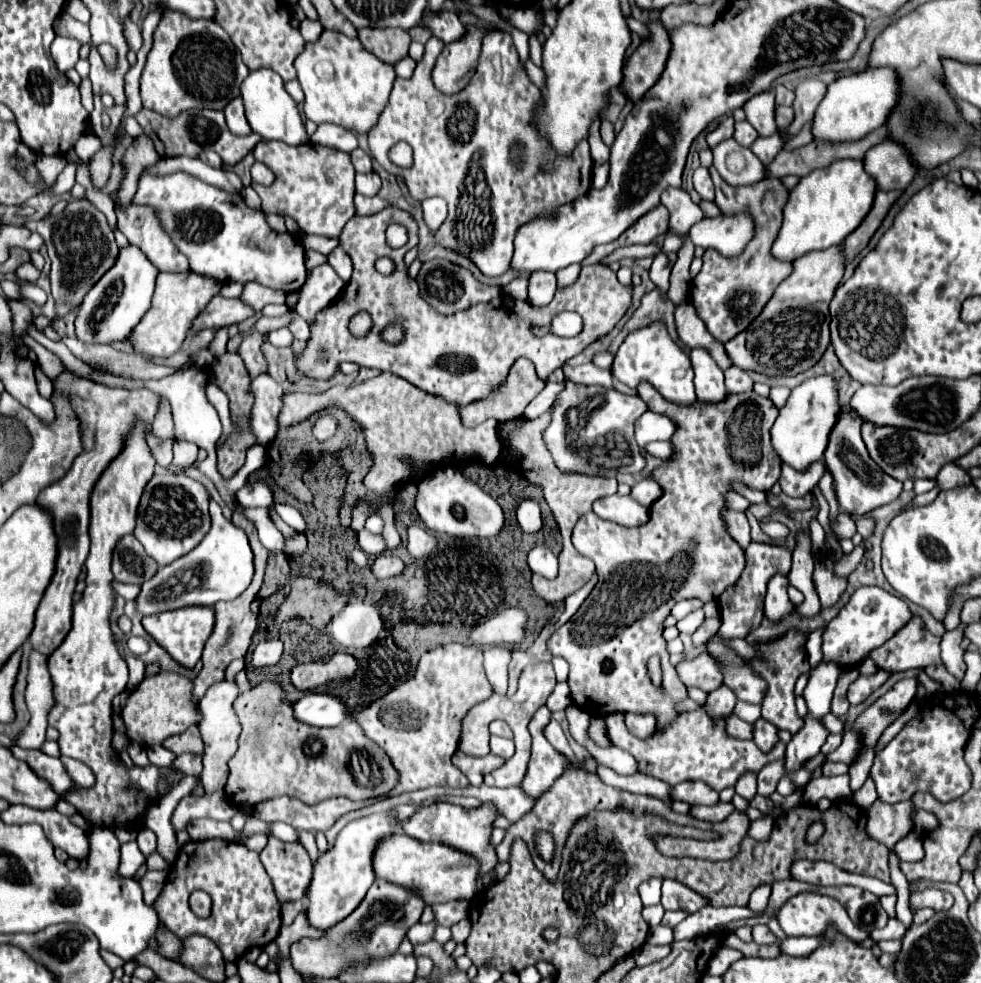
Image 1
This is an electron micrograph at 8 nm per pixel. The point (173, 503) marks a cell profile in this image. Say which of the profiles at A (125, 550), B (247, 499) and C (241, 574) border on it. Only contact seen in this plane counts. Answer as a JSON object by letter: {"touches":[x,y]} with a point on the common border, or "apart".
{"A":{"touches":[145,550]},"B":"apart","C":{"touches":[199,542]}}

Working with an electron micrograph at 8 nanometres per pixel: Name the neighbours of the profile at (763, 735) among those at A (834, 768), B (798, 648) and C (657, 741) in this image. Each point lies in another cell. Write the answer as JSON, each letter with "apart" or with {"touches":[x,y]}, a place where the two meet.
{"A":"apart","B":{"touches":[769,722]},"C":{"touches":[762,748]}}

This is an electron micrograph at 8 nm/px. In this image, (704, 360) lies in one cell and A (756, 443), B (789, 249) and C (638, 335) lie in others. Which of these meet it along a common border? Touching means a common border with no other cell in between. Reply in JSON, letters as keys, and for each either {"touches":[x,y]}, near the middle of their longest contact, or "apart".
{"A":{"touches":[712,403]},"B":"apart","C":{"touches":[692,377]}}

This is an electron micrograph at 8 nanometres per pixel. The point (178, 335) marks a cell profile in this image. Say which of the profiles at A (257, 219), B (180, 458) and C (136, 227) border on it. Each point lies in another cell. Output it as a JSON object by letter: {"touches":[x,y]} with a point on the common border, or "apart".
{"A":{"touches":[206,276]},"B":"apart","C":{"touches":[174,272]}}

